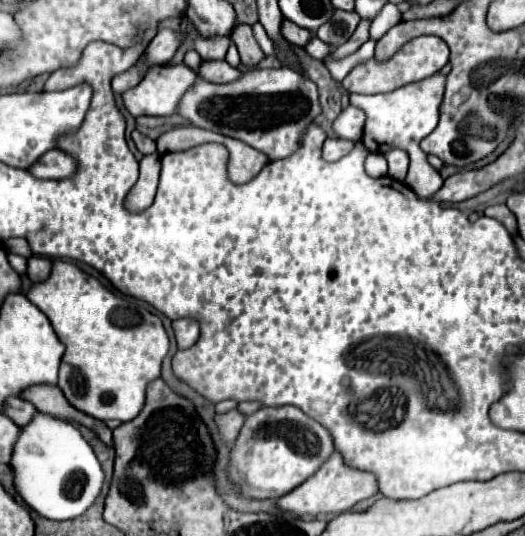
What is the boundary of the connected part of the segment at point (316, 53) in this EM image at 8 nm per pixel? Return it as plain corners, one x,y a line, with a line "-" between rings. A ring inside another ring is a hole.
313,37
313,39
309,41
309,45
305,47
305,51
307,51
313,59
325,59
325,57
331,53
331,47
329,47
327,43
323,43
321,39

